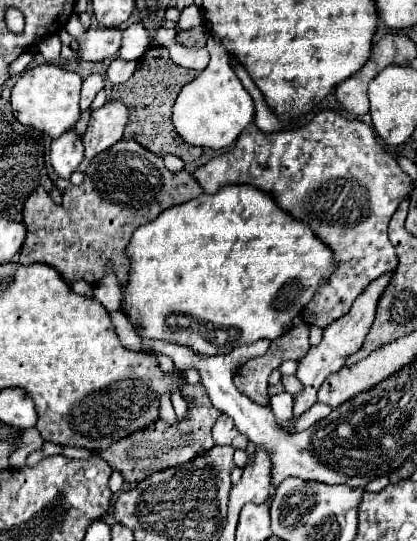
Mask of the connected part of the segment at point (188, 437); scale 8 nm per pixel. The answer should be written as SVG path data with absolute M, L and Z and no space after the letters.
M201 383L185 385L183 395L185 395L185 399L193 397L195 403L193 403L193 409L187 411L185 419L179 421L177 425L169 427L167 423L157 421L149 429L133 433L129 437L121 439L119 443L113 443L111 447L101 449L101 457L109 463L111 469L119 471L125 481L139 483L141 479L149 477L151 473L163 471L167 467L175 467L175 465L181 465L181 463L187 463L197 453L207 451L207 449L211 449L215 445L213 439L211 439L211 429L213 429L213 425L215 425L215 421L217 421L217 417L221 413L211 405L211 401L209 401L209 397L207 397L207 393L205 393Z

